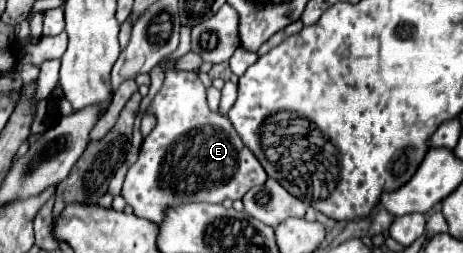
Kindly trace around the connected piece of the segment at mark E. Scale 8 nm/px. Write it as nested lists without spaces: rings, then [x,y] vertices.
[[[181,26],[179,48],[169,58],[163,58],[165,82],[149,106],[157,116],[157,126],[143,140],[139,158],[129,168],[121,190],[121,196],[133,206],[135,214],[151,222],[163,220],[165,206],[187,202],[221,204],[225,198],[239,200],[249,188],[267,180],[263,166],[241,142],[231,122],[209,110],[199,76],[175,68],[175,62],[189,52],[189,30],[189,26]]]

